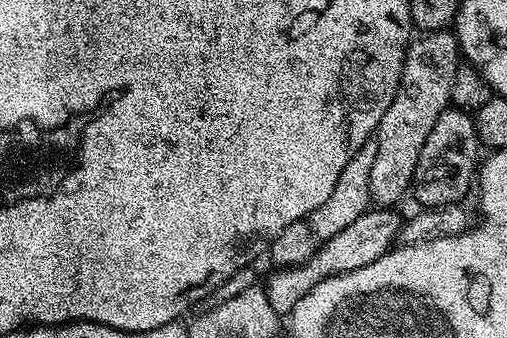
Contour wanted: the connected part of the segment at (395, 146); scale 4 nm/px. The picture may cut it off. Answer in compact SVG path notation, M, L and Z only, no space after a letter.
M450 31L428 32L412 39L403 59L403 73L389 110L381 118L377 129L377 154L370 157L365 172L367 188L374 203L379 206L395 206L403 195L408 195L415 178L415 168L421 156L421 148L429 137L439 115L451 104L453 74L459 69L461 53L459 42Z

